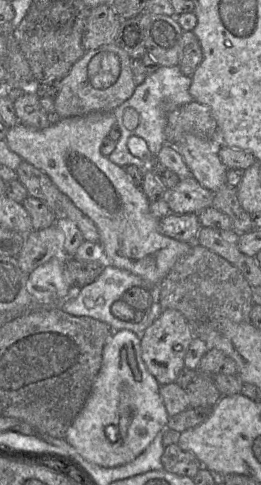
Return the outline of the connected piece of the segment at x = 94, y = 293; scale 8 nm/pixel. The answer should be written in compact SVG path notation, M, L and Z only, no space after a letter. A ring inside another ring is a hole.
M104 262L103 270L101 274L92 283L80 288L77 296L67 301L62 310L73 316L88 316L99 321L105 322L112 327L114 331L130 330L137 335L141 334L160 316L162 313L162 307L158 300L155 300L145 313L145 317L139 323L133 321L122 321L115 317L111 312L112 304L121 299L124 292L134 286L150 287L146 281L141 277Z

